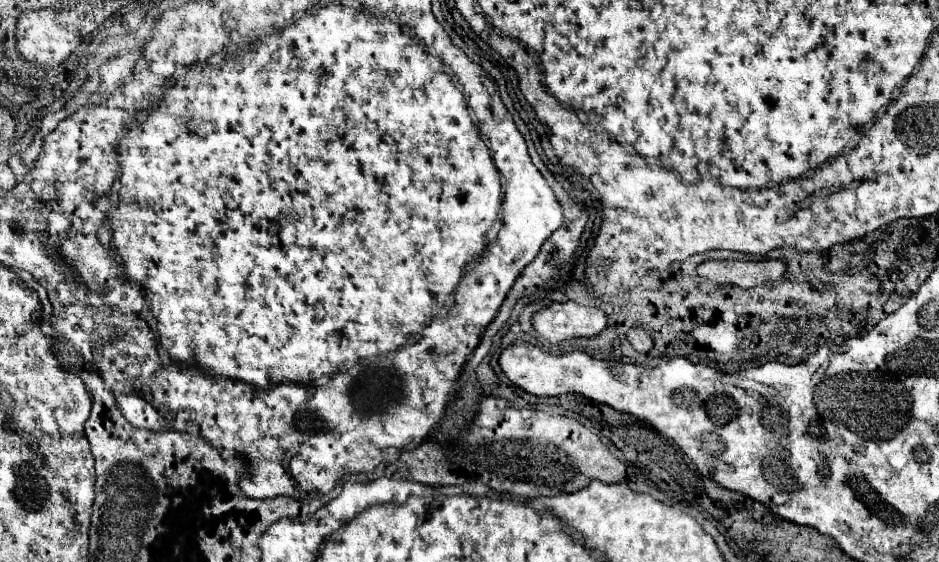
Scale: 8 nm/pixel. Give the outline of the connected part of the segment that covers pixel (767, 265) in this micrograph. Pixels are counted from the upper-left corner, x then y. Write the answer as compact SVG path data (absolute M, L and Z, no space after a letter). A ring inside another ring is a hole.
M708 260L698 266L698 274L716 284L736 284L740 288L752 288L782 278L786 266L782 260L766 262L716 262Z

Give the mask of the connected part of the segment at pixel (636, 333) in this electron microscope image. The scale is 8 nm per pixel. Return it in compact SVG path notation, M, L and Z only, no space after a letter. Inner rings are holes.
M632 328L628 332L628 340L630 340L630 344L638 352L650 352L652 346L654 346L654 342L652 342L652 338L650 338L650 334L648 334L646 328Z

